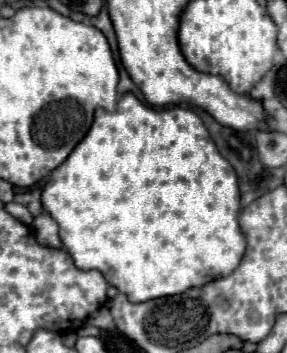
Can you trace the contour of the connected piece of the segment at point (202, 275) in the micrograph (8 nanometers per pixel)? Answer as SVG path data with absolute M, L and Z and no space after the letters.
M126 92L120 98L118 108L114 112L106 112L102 108L98 108L94 112L94 122L92 122L88 134L78 142L78 146L70 152L70 156L64 160L64 164L60 164L48 176L44 190L42 190L42 196L40 196L40 202L44 206L44 212L48 212L58 222L60 240L62 240L64 248L68 250L68 254L72 256L74 264L80 270L102 272L102 276L108 280L108 284L118 288L118 292L126 294L128 300L132 300L132 302L146 302L146 300L160 298L160 296L180 294L192 286L200 286L200 284L206 284L214 278L228 276L238 266L238 262L244 254L244 236L242 236L240 226L238 226L240 194L238 194L236 172L230 166L230 162L220 156L220 152L218 152L216 144L212 142L208 130L204 128L202 120L189 108L181 106L152 108L152 106L146 106L146 104L138 102L138 98L132 92Z

